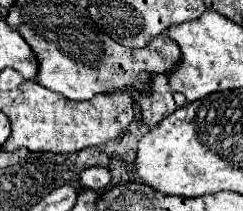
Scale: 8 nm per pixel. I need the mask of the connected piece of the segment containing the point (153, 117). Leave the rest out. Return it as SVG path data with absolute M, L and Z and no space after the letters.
M158 74L152 80L154 82L152 82L150 94L144 94L144 92L130 92L130 94L140 104L144 122L148 122L150 126L156 126L164 116L184 106L186 98L168 86L166 74Z

